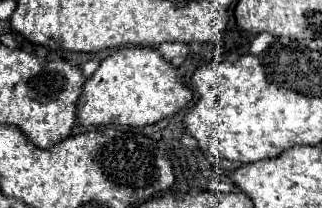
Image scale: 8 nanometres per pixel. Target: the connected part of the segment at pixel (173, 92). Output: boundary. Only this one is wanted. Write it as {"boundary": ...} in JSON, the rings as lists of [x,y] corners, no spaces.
{"boundary":[[[122,47],[108,55],[86,81],[76,103],[76,119],[84,127],[144,127],[174,115],[190,99],[192,91],[178,79],[176,67],[168,65],[154,47]]]}

